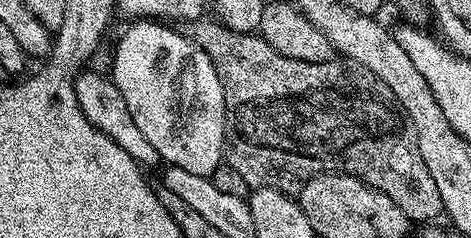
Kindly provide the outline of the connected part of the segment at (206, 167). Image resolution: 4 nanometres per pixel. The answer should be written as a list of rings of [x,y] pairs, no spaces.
[[[138,19],[127,25],[130,26],[123,31],[122,38],[119,39],[118,46],[114,49],[112,80],[120,91],[120,95],[124,95],[124,103],[128,103],[128,111],[132,111],[132,119],[136,122],[136,127],[140,127],[140,135],[144,135],[144,139],[148,139],[148,143],[152,143],[152,147],[156,147],[159,158],[166,165],[184,167],[184,171],[188,171],[192,175],[210,177],[223,164],[226,148],[226,100],[224,99],[224,87],[221,79],[218,78],[216,67],[210,62],[208,55],[204,55],[204,51],[200,51],[200,47],[196,47],[181,31],[169,24],[159,23],[154,19]]]

